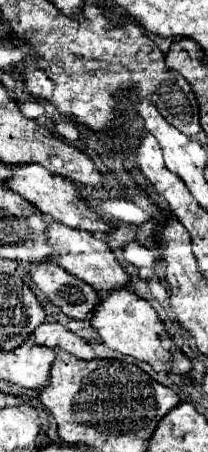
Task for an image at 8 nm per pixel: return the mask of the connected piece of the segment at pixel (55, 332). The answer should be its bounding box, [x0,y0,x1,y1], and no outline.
[32,323,94,359]

